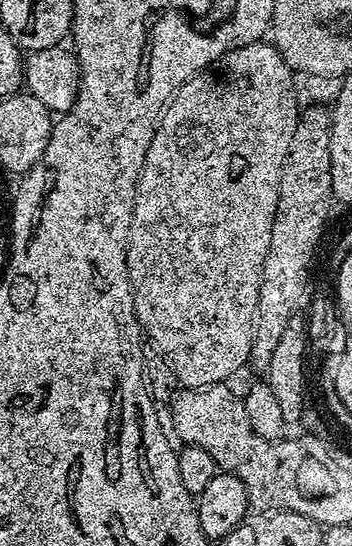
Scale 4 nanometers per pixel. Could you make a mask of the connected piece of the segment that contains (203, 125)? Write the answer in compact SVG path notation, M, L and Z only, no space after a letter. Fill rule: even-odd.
M256 42L224 52L223 57L210 70L204 70L186 80L163 109L155 127L153 142L145 154L143 168L139 171L139 184L135 188L135 205L131 211L131 233L127 239L127 272L131 276L131 289L135 292L135 313L139 327L148 337L156 340L171 361L180 385L202 388L208 384L230 381L230 376L251 359L251 343L255 333L255 315L259 301L259 279L263 273L265 254L277 210L277 194L281 166L299 121L301 104L295 101L295 84L291 81L293 69L283 61L283 54L271 42Z

